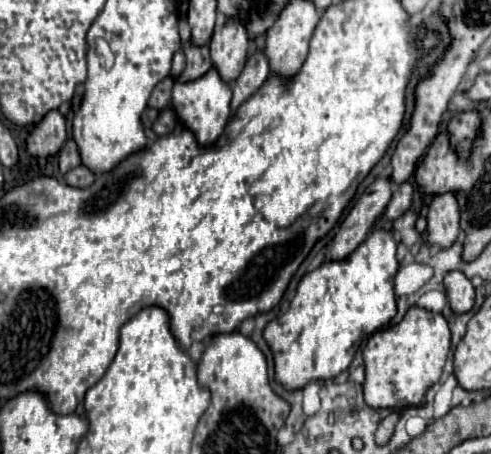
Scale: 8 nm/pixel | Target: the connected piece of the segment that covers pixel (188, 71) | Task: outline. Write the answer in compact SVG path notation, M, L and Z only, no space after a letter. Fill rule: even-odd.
M185 44L185 56L187 56L187 66L177 78L177 82L193 82L201 76L205 76L211 70L211 60L209 60L209 48L197 48L193 44Z

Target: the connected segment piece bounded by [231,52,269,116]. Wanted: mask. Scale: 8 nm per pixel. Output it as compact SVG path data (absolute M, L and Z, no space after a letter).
M263 52L253 54L247 60L245 70L241 72L241 76L233 84L233 100L231 100L231 112L233 112L233 116L235 116L235 110L247 98L251 98L259 90L259 86L263 86L263 82L267 80L267 76L269 76L269 62L267 62L265 54Z

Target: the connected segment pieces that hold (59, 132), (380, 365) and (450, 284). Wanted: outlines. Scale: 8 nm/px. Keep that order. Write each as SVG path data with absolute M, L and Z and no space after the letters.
M49 110L27 136L27 152L38 159L56 155L67 140L65 118L59 110Z
M419 306L409 308L399 324L375 332L363 348L367 376L363 384L365 402L375 410L403 410L409 406L417 406L423 400L425 392L441 378L441 370L449 350L451 332L443 314L435 314Z
M451 272L447 274L447 298L451 304L451 310L455 314L463 314L469 312L475 304L475 288L471 284L471 280L461 274L461 272Z

